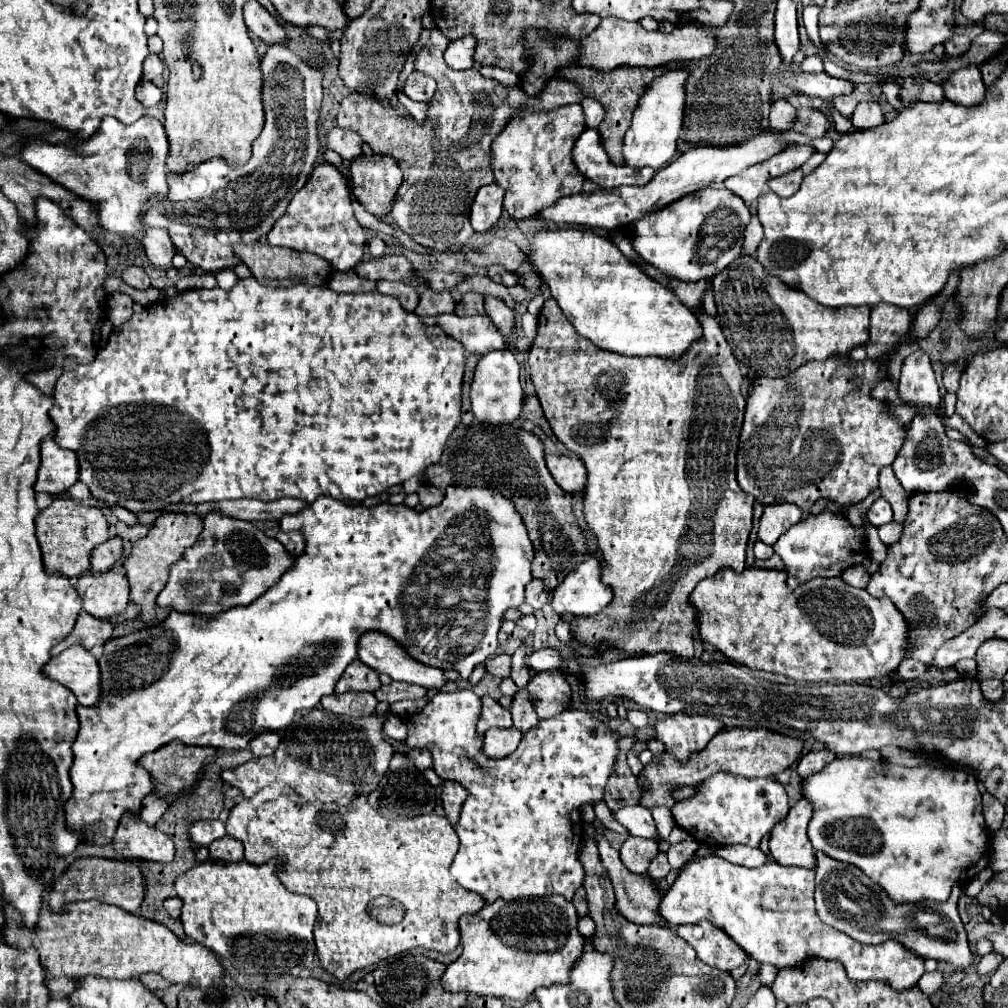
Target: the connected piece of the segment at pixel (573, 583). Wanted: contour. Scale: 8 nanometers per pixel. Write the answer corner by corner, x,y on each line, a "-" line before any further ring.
594,556
578,564
564,582
552,590
550,606
562,616
570,612
572,616
598,614
612,602
612,588
602,582
600,564

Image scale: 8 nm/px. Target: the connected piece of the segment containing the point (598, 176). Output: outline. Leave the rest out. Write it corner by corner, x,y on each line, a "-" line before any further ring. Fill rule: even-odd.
586,130
578,138
572,156
578,170
602,188
614,188
614,186
627,185
627,183
630,183
630,186
644,186
652,180
655,172
650,167
632,168
612,164
604,150
598,130
-
639,176
648,176
648,178
639,178

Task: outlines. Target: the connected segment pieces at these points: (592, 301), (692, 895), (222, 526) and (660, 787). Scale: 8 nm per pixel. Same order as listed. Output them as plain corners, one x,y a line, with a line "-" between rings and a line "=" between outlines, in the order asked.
542,230
530,248
530,260
550,286
552,298
592,344
624,356
658,356
676,362
704,336
698,314
682,304
672,288
650,278
594,230
=
716,854
706,858
690,858
676,882
670,886
664,902
660,902
660,916
672,926
696,924
708,920
724,930
752,960
772,964
778,970
800,968
812,958
840,962
854,982
882,980
892,990
904,992
918,984
926,972
924,958
890,938
882,944
868,946
850,936
824,926
816,916
815,871
800,866
782,866
768,862
760,868
746,868
732,864
=
208,514
204,518
204,530
200,532
198,542
190,546
176,564
170,566
168,582
156,598
156,606
164,610
184,612
184,614
220,614
232,606
248,606
270,586
274,586
280,580
280,574
292,562
294,562
294,556
290,556
276,538
266,536
254,524
220,516
220,514
=
732,728
732,730
722,730
718,732
706,748
700,752
694,752
686,762
676,760
672,754
662,754
648,762
644,770
640,772
640,806
644,808
654,808
654,806
674,806
674,790
682,786
700,786
704,780
714,776
716,772
732,774
732,776
744,776
744,778
770,778
776,776
778,772
790,768
796,762
796,756
802,752
804,742
782,736
776,732
770,732
766,728

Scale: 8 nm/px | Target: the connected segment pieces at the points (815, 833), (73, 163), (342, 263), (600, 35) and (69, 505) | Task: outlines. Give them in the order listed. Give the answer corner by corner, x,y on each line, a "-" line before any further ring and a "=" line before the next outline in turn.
836,758
828,766
824,766
824,770
820,770
818,774
804,780
804,798
808,798
812,802
812,806
814,806
814,816
812,816
810,826
808,826
808,838
810,838
812,846
814,846
814,850
824,852
824,854
828,854
828,856
832,856
836,860
848,862
852,866
858,866
862,872
866,872
870,876
872,882
876,882
888,894
888,898
896,906
914,904
914,902
920,902
920,900
940,900
942,902
942,900
946,900
950,896
954,886
966,888
976,878
976,874
980,874
990,862
992,834
988,832
986,822
984,822
982,792
978,788
976,778
972,774
968,774
968,772
928,768
928,766
908,768
908,766
898,766
898,764
890,764
890,762
884,762
884,760
874,762
874,760
862,760
862,758
=
108,118
108,126
104,122
98,130
102,136
92,136
88,146
80,144
80,150
74,156
54,156
54,144
46,144
40,138
30,140
20,150
20,158
48,176
52,182
66,186
80,198
94,202
100,210
100,224
114,234
134,234
142,228
140,210
144,202
154,194
166,194
166,160
168,160
168,138
160,120
150,118
142,122
140,128
126,126
118,120
=
318,166
312,172
312,178
308,180
308,186
300,190
292,202
288,204
288,210
284,216
276,220
272,230
268,232
268,244
270,246
284,246
298,252
312,252
328,260
334,270
346,272
354,268
366,246
364,228
356,222
350,206
350,188
346,176
342,176
334,166
=
604,18
600,26
586,38
580,40
580,64
612,70
616,66
664,66
668,62
690,62
708,56
714,50
714,36
692,26
676,26
674,32
646,32
638,22
626,22
620,18
=
54,498
52,504
38,514
36,536
42,550
44,570
48,574
62,574
66,578
78,578
90,572
92,550
110,538
108,522
100,508
68,498

